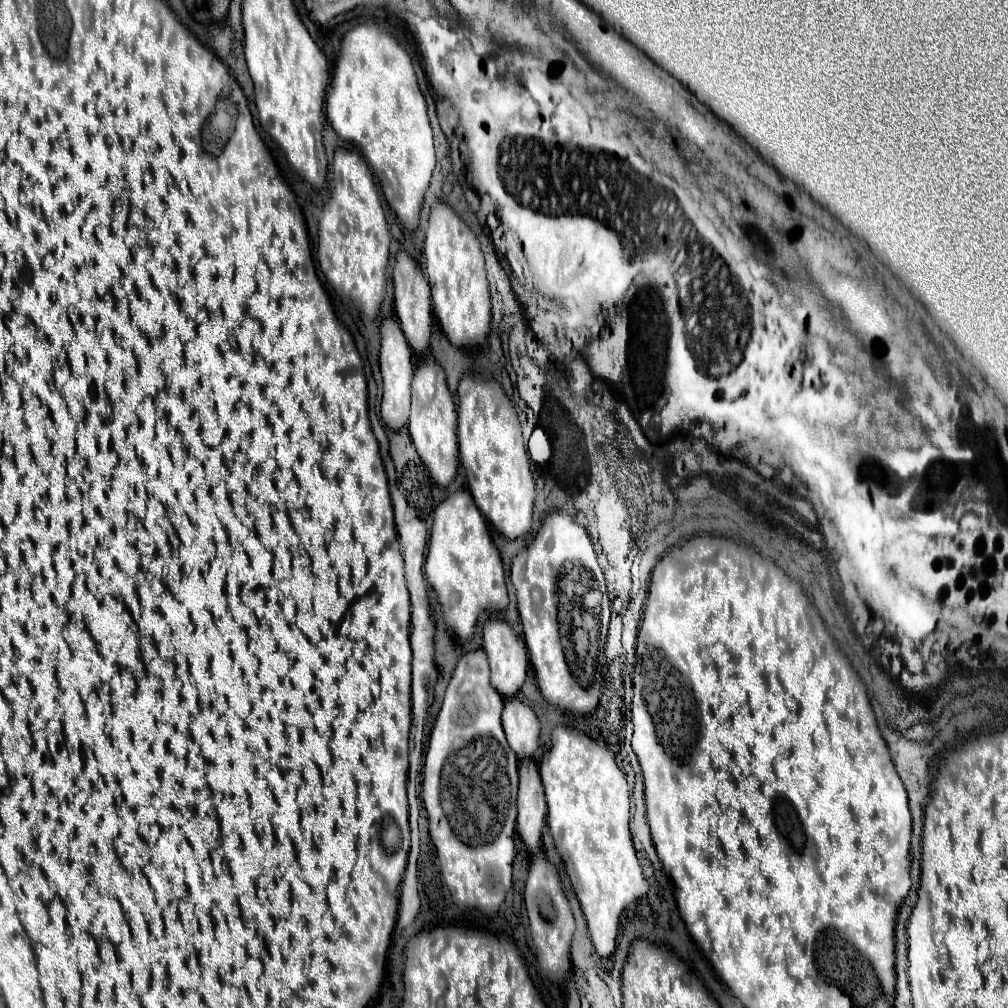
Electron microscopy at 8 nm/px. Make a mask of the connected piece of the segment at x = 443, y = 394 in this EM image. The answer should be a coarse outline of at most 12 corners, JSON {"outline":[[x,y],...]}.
{"outline":[[433,360],[413,376],[409,434],[437,486],[457,472],[455,402]]}

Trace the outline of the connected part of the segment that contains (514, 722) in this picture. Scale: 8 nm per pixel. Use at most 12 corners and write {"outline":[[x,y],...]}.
{"outline":[[517,696],[505,700],[503,728],[519,760],[539,748],[539,720]]}

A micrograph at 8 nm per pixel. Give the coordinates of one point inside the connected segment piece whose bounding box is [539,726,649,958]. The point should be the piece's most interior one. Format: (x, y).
(587, 795)

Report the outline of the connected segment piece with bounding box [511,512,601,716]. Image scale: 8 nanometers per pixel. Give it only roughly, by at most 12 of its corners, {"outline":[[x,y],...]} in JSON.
{"outline":[[551,512],[511,566],[543,698],[591,714],[559,642],[557,580],[597,560],[583,526]]}

